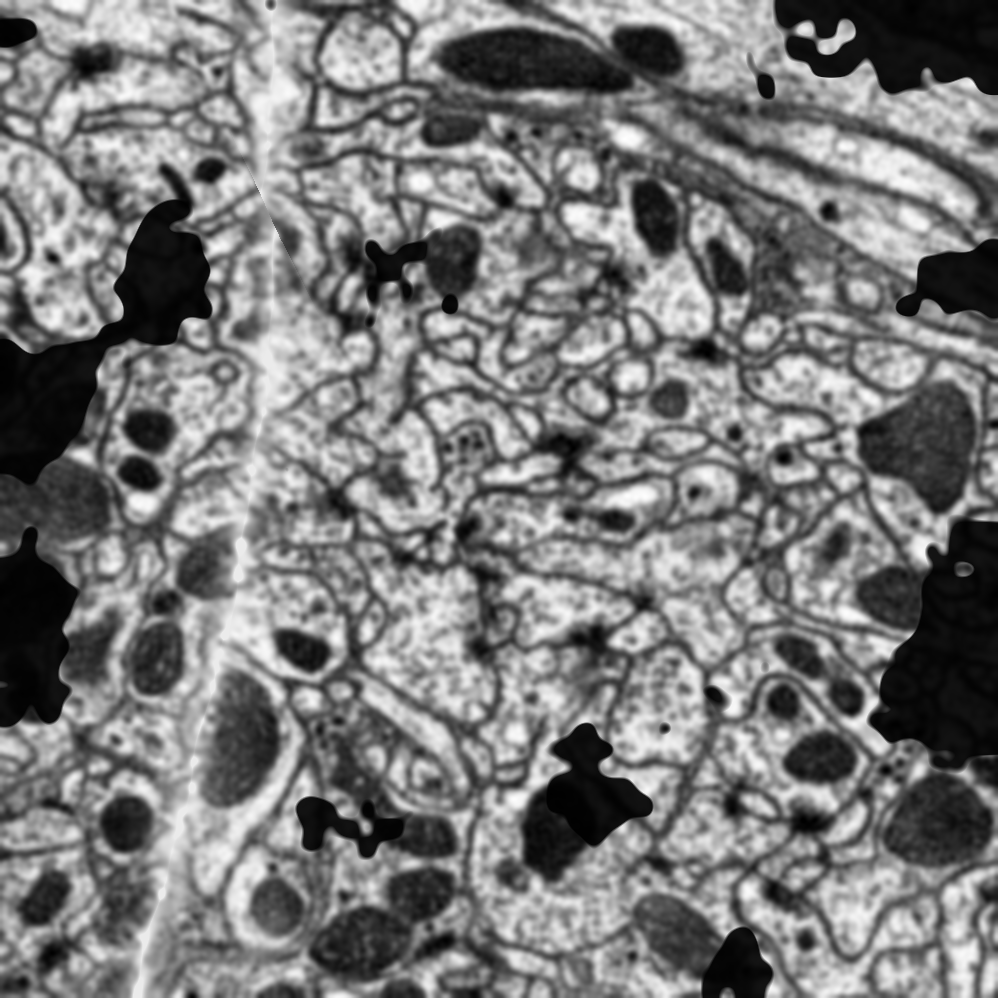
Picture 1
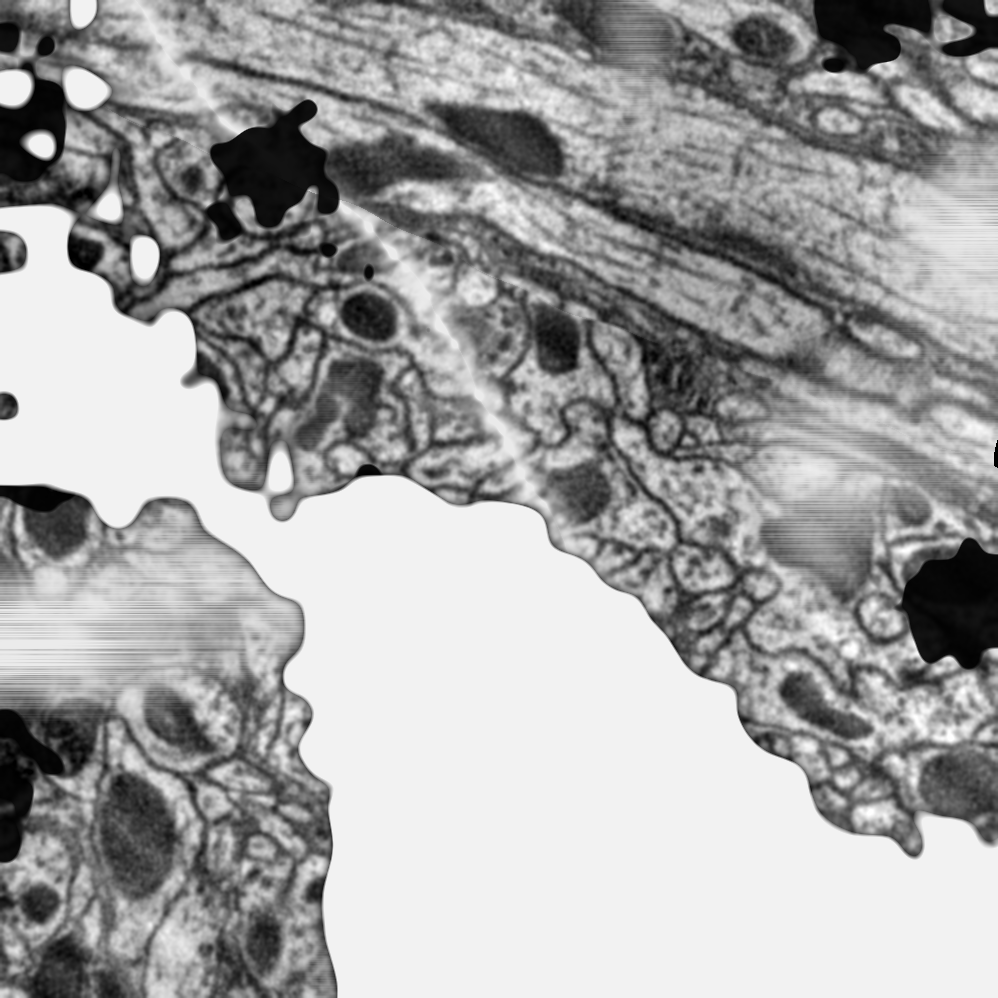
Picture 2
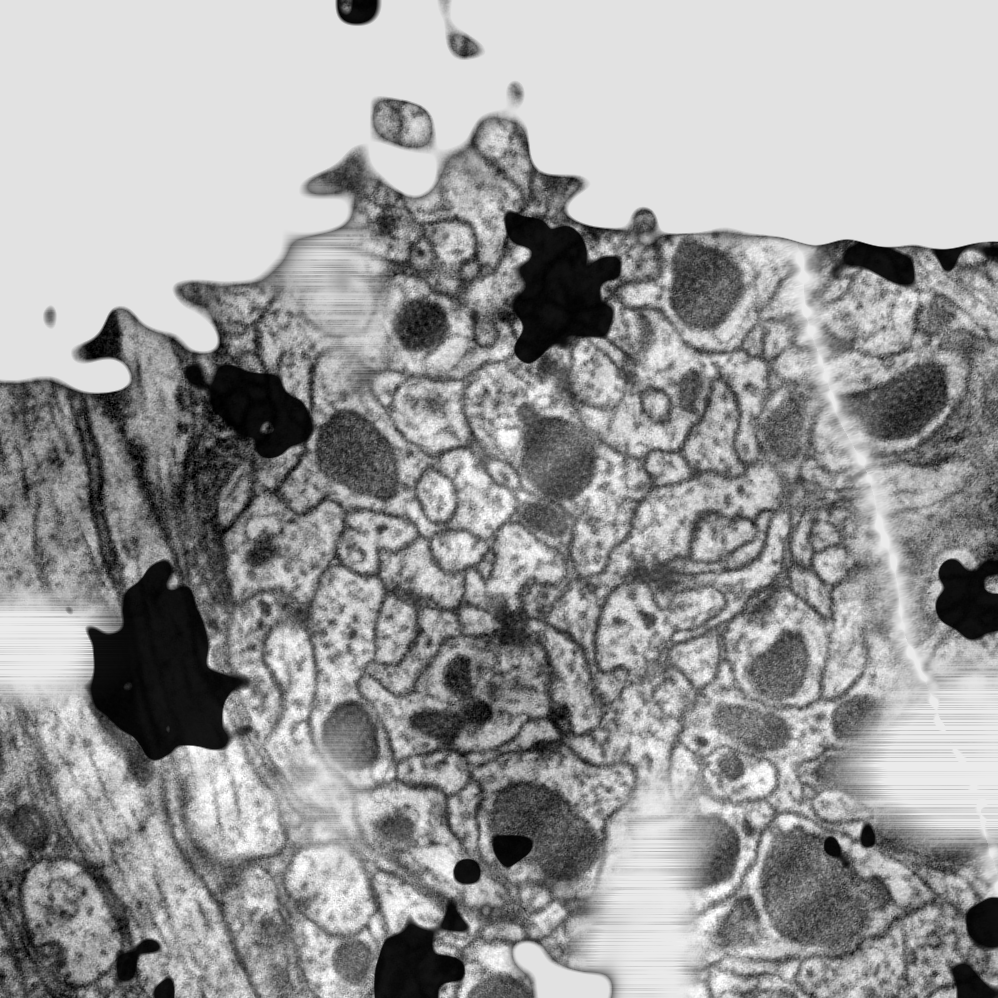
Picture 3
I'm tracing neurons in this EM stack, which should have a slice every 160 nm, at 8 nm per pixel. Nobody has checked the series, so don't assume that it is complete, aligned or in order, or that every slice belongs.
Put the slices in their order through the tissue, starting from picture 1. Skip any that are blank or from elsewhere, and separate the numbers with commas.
1, 2, 3

